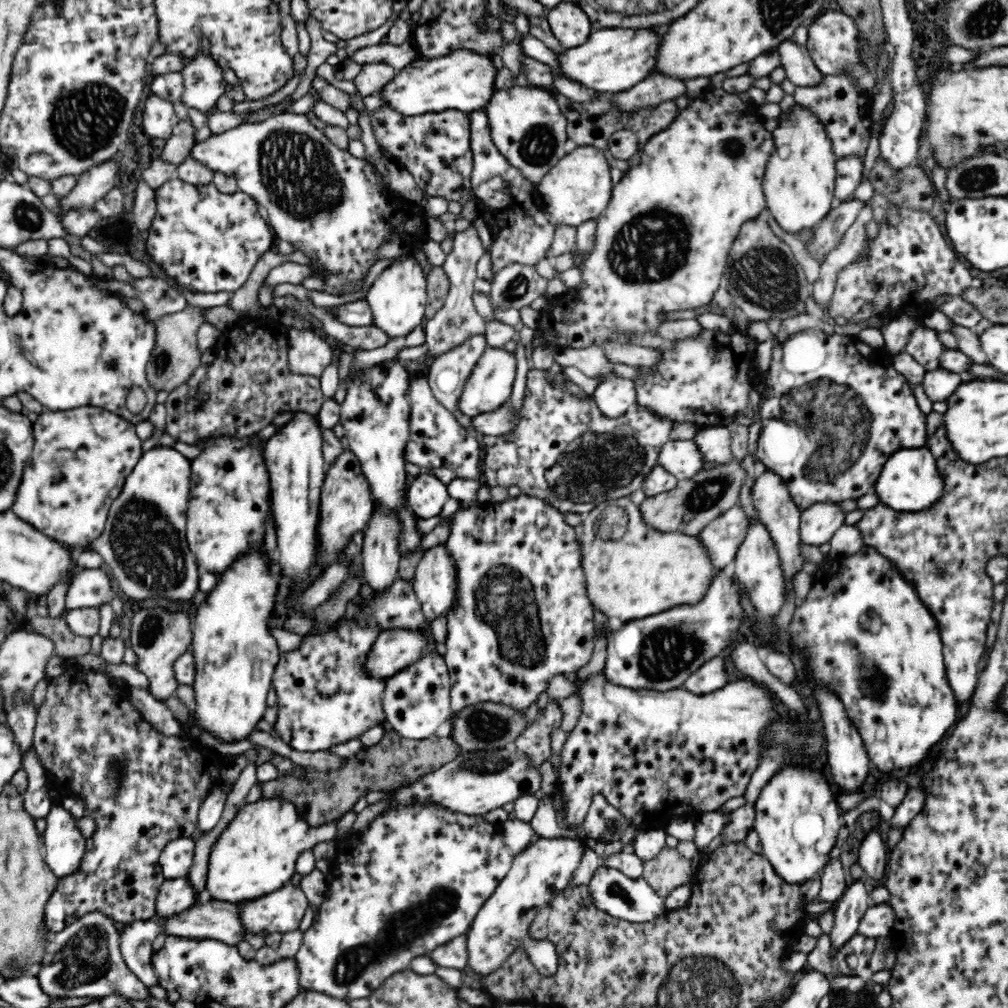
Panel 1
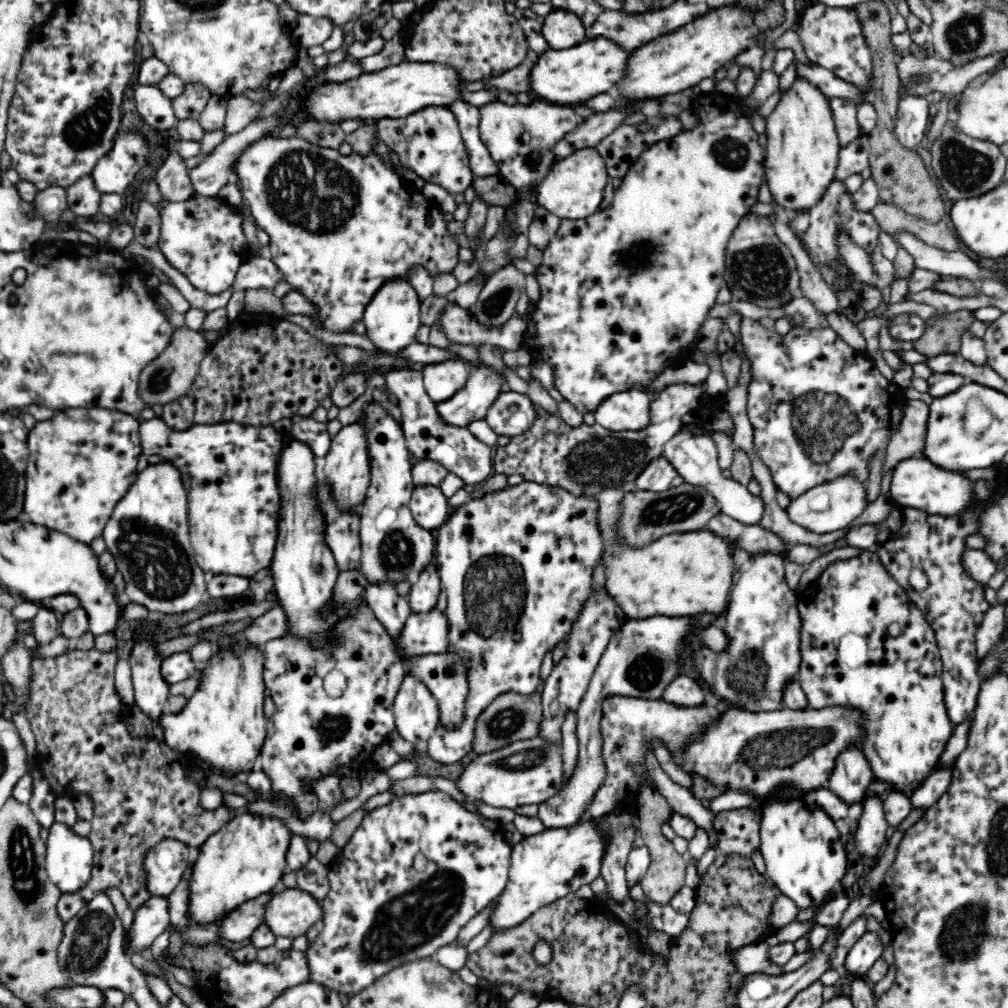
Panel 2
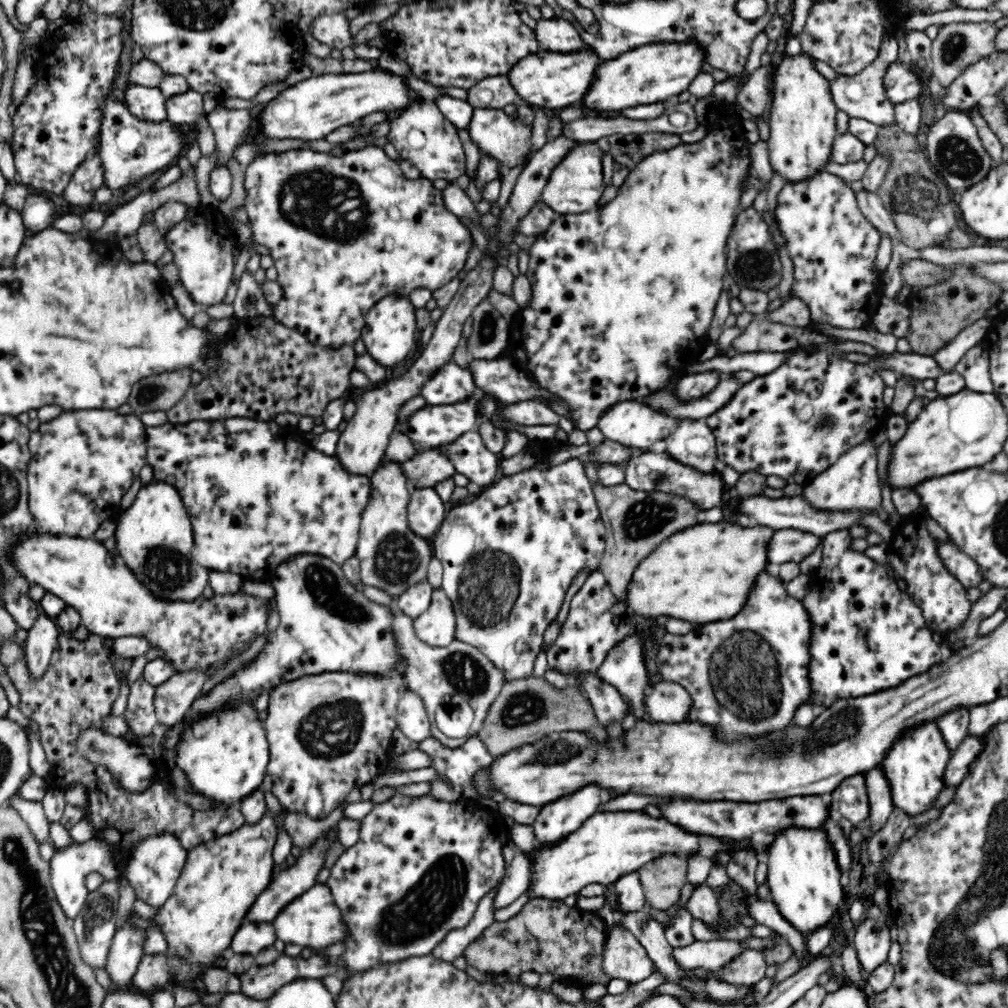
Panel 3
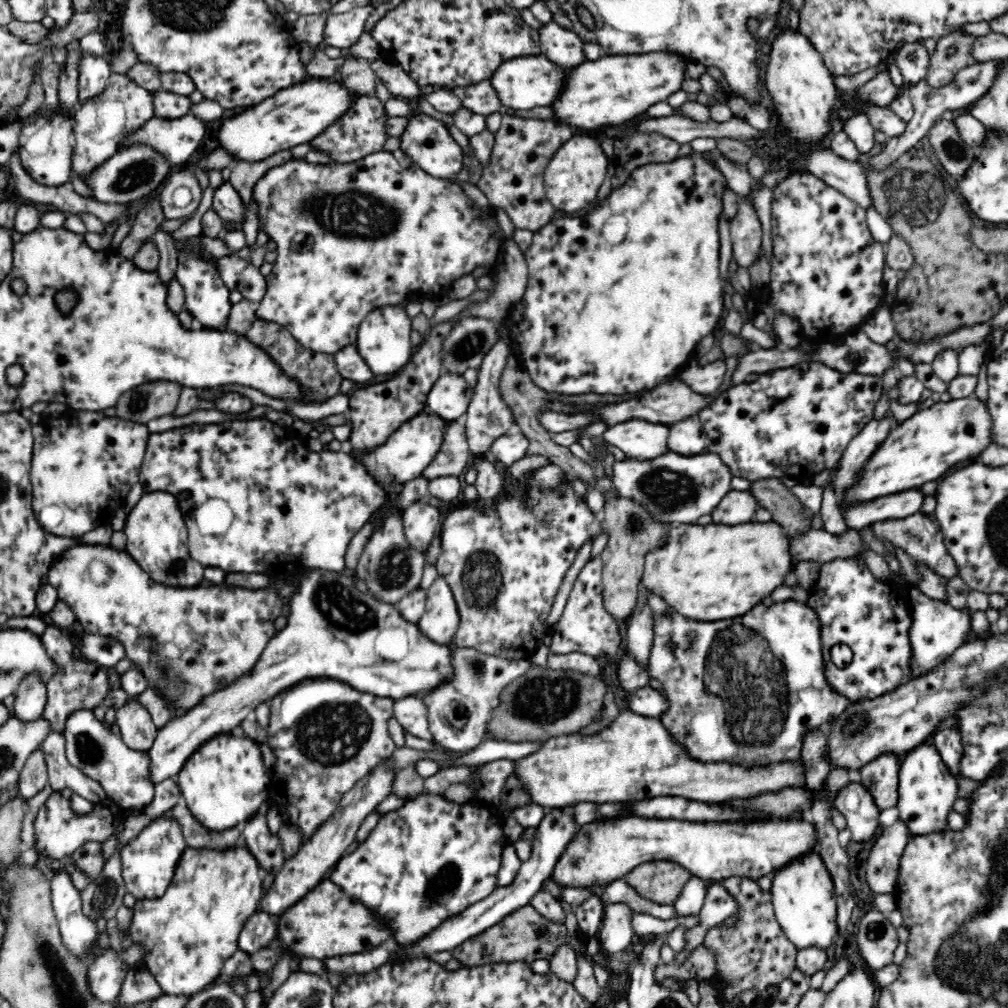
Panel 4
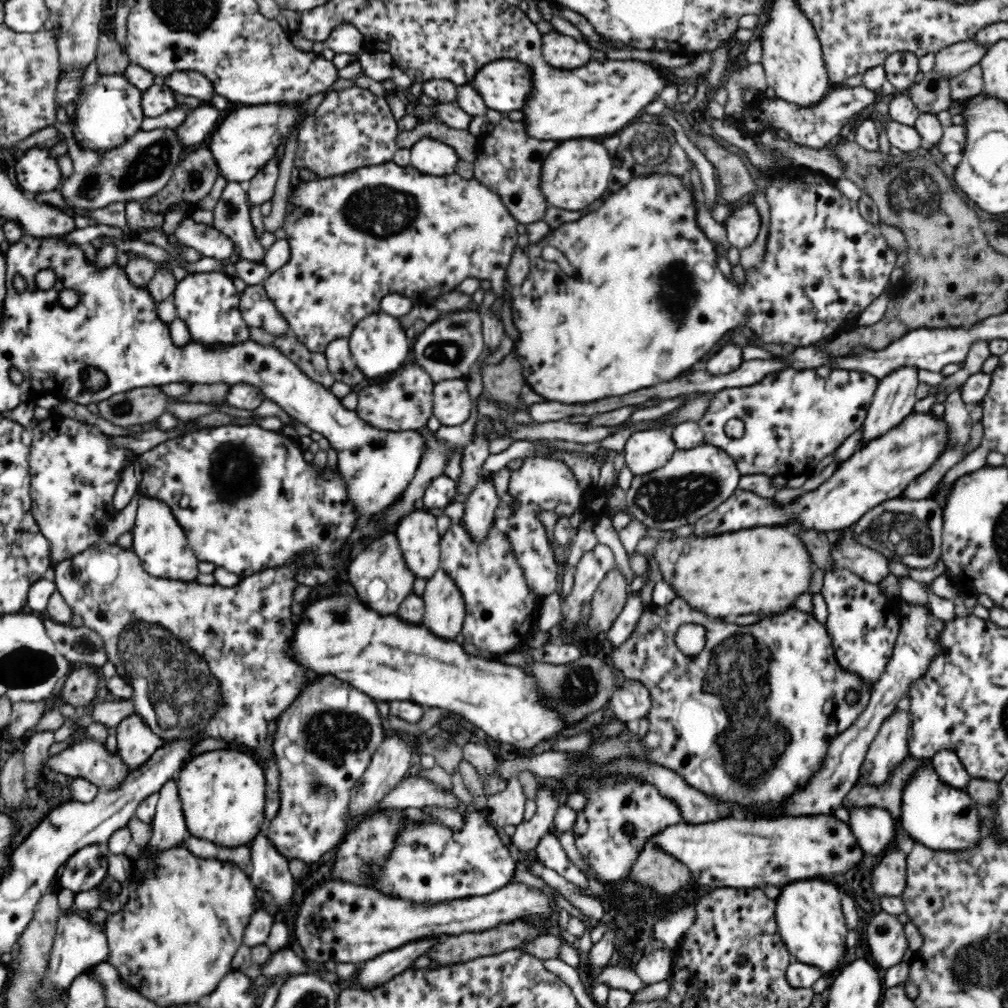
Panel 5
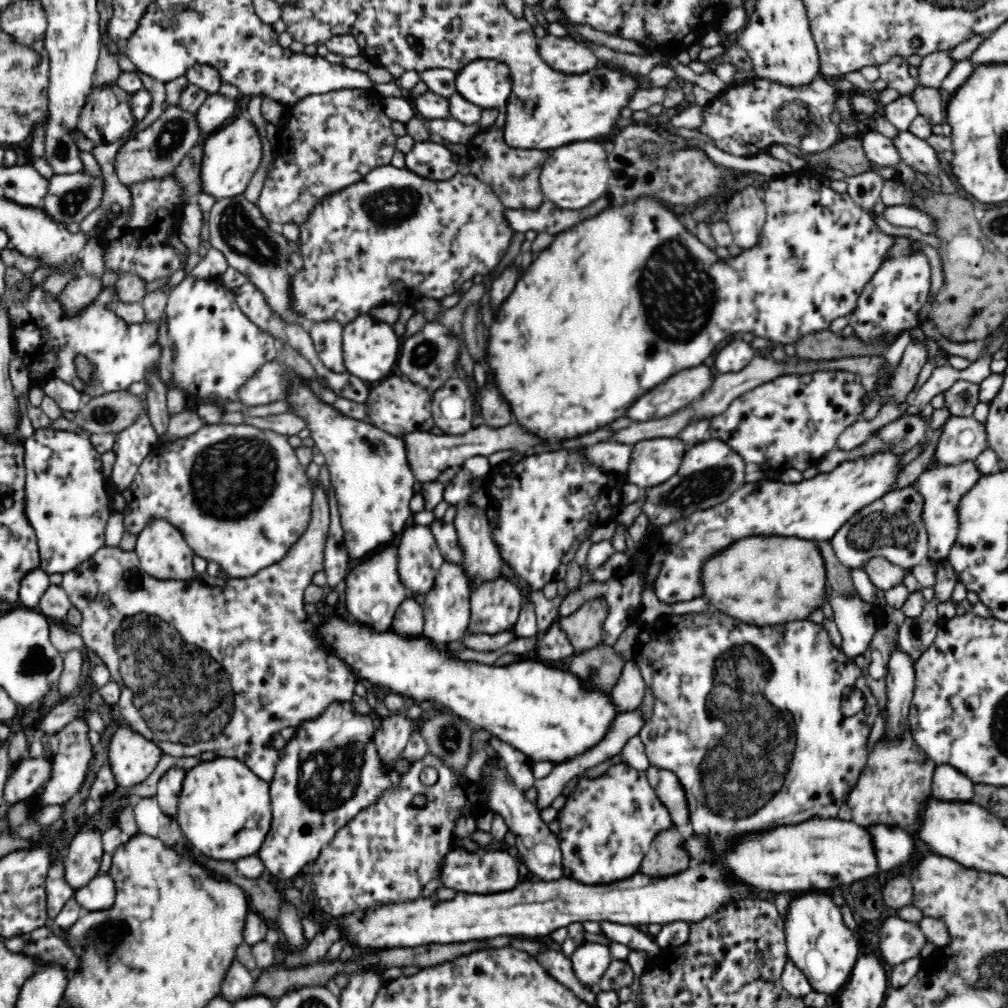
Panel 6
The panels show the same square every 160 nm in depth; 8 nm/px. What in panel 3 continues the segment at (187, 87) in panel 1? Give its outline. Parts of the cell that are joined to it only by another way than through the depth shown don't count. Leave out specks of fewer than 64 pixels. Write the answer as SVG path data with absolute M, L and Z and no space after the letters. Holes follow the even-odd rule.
M186 91L172 95L165 101L167 120L176 126L197 124L204 116L203 94Z

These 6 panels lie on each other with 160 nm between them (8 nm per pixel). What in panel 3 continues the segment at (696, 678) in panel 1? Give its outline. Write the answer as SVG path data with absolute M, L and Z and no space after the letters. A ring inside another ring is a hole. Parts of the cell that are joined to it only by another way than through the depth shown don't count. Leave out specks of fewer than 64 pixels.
M660 681L652 685L644 698L646 712L652 721L681 723L690 710L690 693L676 683Z

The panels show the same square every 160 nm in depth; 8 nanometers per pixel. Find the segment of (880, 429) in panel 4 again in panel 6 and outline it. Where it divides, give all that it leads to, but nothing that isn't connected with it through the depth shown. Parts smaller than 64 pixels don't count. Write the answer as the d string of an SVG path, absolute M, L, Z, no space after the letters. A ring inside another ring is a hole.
M923 338L912 340L904 348L902 360L900 360L897 368L896 378L898 381L894 381L891 384L891 390L893 390L892 404L902 404L906 400L906 396L912 392L914 381L928 358L929 348L927 348Z

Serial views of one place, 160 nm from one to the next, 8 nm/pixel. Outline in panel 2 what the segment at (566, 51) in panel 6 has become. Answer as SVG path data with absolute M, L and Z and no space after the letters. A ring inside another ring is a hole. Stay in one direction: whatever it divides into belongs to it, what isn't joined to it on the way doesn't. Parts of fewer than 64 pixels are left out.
M562 9L552 10L545 16L541 33L552 50L570 49L587 40L582 20L576 13Z

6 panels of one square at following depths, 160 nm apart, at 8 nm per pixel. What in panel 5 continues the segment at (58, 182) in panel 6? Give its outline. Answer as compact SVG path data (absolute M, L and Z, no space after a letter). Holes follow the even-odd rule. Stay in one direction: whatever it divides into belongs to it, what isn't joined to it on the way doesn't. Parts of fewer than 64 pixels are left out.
M154 128L154 130L138 130L124 144L106 152L92 149L70 150L73 160L71 176L62 178L59 188L64 206L60 208L66 214L95 211L108 206L111 202L143 201L162 190L172 178L174 168L180 162L184 151L177 133L177 128Z

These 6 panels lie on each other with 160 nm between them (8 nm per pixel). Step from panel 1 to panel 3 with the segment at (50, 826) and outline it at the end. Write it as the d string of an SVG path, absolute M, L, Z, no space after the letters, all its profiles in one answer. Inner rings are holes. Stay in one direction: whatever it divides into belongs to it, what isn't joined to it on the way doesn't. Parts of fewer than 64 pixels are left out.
M92 838L83 843L58 849L49 862L50 882L56 895L56 901L64 911L66 918L72 922L79 915L84 903L87 901L89 892L84 885L84 878L90 872L99 872L107 880L119 878L118 862L113 856L112 845L109 845L108 842Z

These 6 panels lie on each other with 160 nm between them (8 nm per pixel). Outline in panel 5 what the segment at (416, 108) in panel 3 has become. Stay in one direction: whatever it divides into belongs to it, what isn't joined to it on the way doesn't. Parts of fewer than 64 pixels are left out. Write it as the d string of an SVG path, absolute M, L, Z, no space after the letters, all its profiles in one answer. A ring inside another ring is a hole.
M424 137L410 149L410 165L421 174L446 176L455 173L458 155L452 147L440 141Z

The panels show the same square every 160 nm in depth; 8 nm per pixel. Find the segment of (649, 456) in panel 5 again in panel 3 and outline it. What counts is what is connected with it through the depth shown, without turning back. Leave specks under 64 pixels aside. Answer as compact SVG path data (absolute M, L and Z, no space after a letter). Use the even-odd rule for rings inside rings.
M631 400L617 402L607 408L599 418L597 428L601 430L606 439L620 443L624 447L632 447L635 453L640 453L648 451L650 446L659 440L664 440L676 428L679 421L652 410L640 401Z

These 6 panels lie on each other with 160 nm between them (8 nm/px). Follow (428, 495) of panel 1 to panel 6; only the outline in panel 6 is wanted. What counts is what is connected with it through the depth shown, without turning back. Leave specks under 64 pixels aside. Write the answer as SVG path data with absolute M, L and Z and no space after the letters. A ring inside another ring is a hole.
M407 526L396 545L398 576L407 590L408 598L428 596L445 562L429 526Z

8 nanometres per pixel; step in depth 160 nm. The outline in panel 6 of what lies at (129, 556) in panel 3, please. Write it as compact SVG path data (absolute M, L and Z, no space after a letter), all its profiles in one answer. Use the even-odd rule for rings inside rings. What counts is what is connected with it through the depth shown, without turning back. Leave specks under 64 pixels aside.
M156 520L156 522L150 523L148 528L144 528L144 531L138 534L134 550L135 555L139 559L141 570L148 576L162 581L180 581L196 578L192 558L194 554L188 548L188 544L184 542L182 536L183 534L178 529L164 520Z

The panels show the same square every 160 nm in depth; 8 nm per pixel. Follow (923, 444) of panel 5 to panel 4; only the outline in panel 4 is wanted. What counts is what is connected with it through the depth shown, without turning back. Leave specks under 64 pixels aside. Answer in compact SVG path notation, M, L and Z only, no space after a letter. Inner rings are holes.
M976 396L958 400L947 397L927 409L919 410L900 424L895 424L880 448L868 458L868 462L862 464L864 468L858 472L854 482L839 495L838 511L844 512L861 502L918 488L938 478L956 462L973 457L976 461L980 460L984 448L993 443L990 428L992 419L986 403L976 399ZM733 490L728 492L711 512L714 524L719 526L737 526L755 522L755 515L762 508L756 497L750 492Z

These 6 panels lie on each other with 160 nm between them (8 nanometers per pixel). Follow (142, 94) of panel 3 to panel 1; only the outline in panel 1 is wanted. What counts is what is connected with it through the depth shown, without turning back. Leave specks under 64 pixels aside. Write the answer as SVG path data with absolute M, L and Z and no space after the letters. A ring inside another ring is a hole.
M150 92L142 106L143 129L154 138L167 139L179 124L174 104Z

